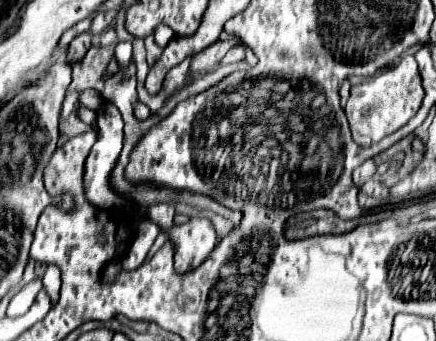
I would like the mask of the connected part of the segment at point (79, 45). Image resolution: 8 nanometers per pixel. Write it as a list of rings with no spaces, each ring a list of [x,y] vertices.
[[[87,32],[87,34],[81,34],[79,38],[75,38],[73,42],[71,42],[71,46],[69,46],[69,50],[67,50],[67,62],[69,64],[75,64],[75,62],[79,62],[79,60],[83,60],[83,56],[87,54],[87,50],[91,48],[91,32]]]

